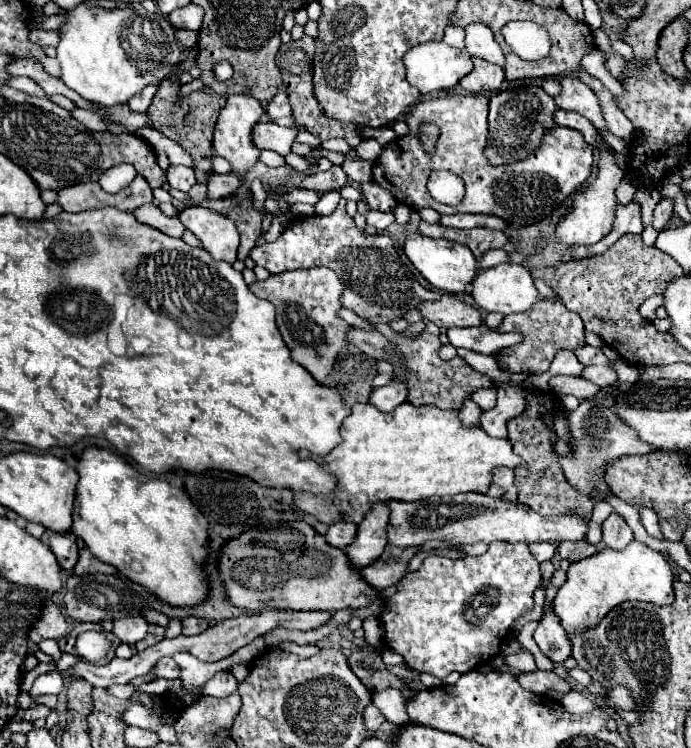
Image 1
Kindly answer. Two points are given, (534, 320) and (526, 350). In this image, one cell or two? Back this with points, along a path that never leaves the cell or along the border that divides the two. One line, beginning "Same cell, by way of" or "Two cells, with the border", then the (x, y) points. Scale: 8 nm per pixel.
Same cell, by way of (531, 335)

